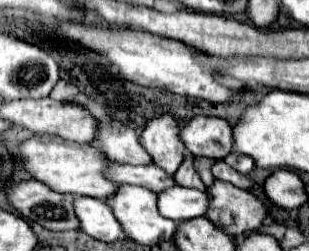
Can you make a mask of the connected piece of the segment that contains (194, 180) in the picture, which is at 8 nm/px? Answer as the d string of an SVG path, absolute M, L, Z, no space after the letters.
M188 154L184 158L184 162L180 164L180 168L176 170L174 174L174 180L180 184L180 186L186 186L186 188L198 188L198 190L206 190L204 182L200 180L196 168L194 168L194 156Z

